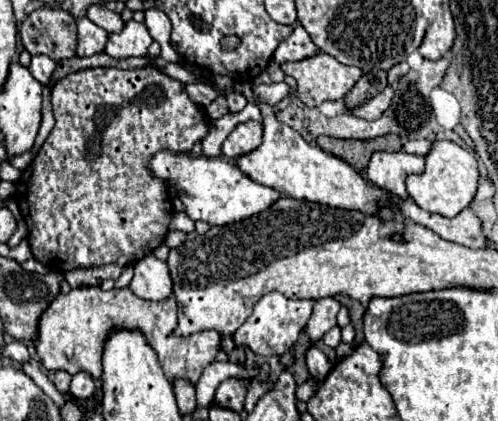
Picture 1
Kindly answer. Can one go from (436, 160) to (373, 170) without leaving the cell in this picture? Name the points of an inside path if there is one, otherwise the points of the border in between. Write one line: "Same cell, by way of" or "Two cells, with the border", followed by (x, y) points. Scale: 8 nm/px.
Two cells, with the border (410, 199), (409, 193), (407, 192), (407, 178), (412, 175), (422, 174), (425, 171), (425, 157)

